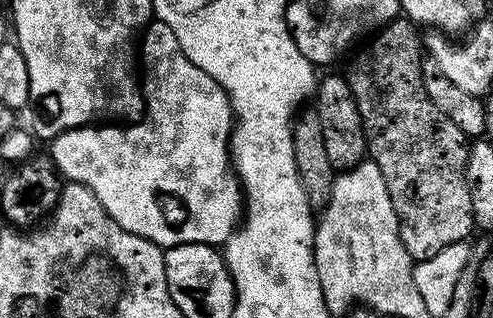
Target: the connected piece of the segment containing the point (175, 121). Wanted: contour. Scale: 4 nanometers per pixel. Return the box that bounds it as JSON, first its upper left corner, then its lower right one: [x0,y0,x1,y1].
[50,19,246,247]

